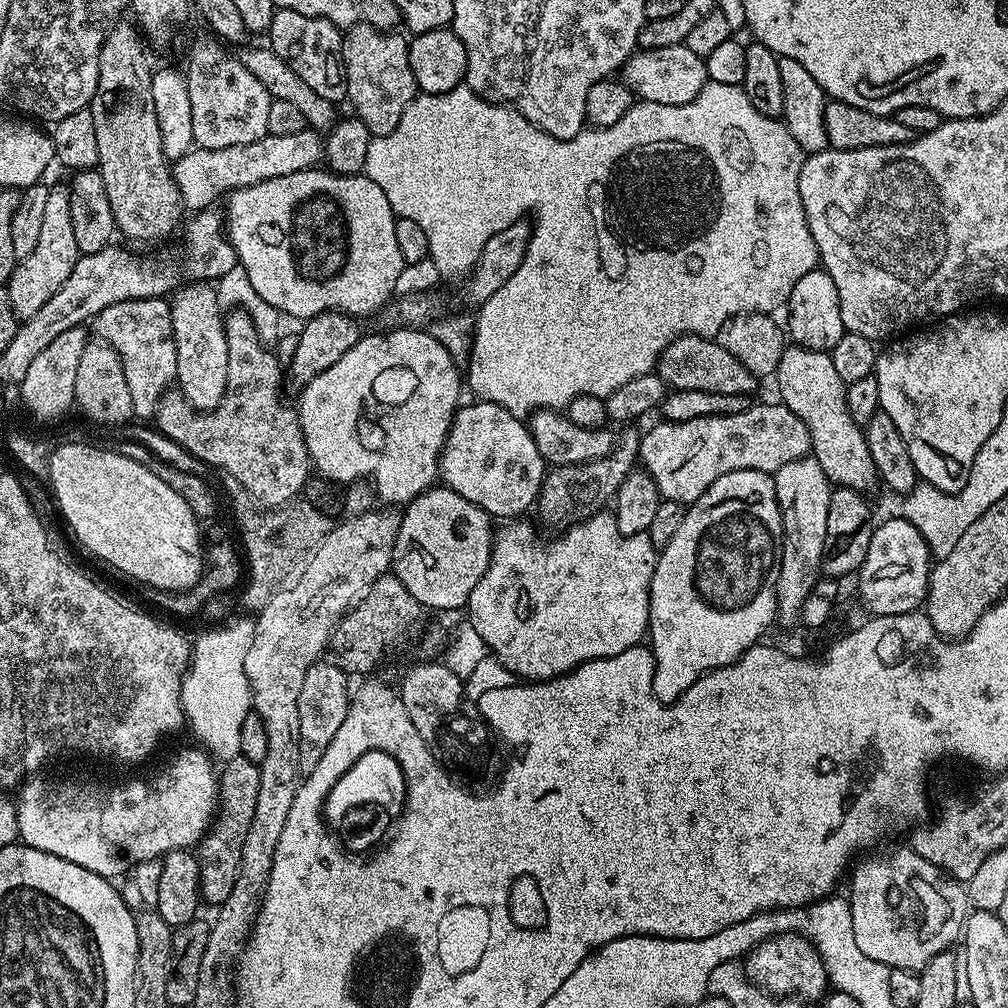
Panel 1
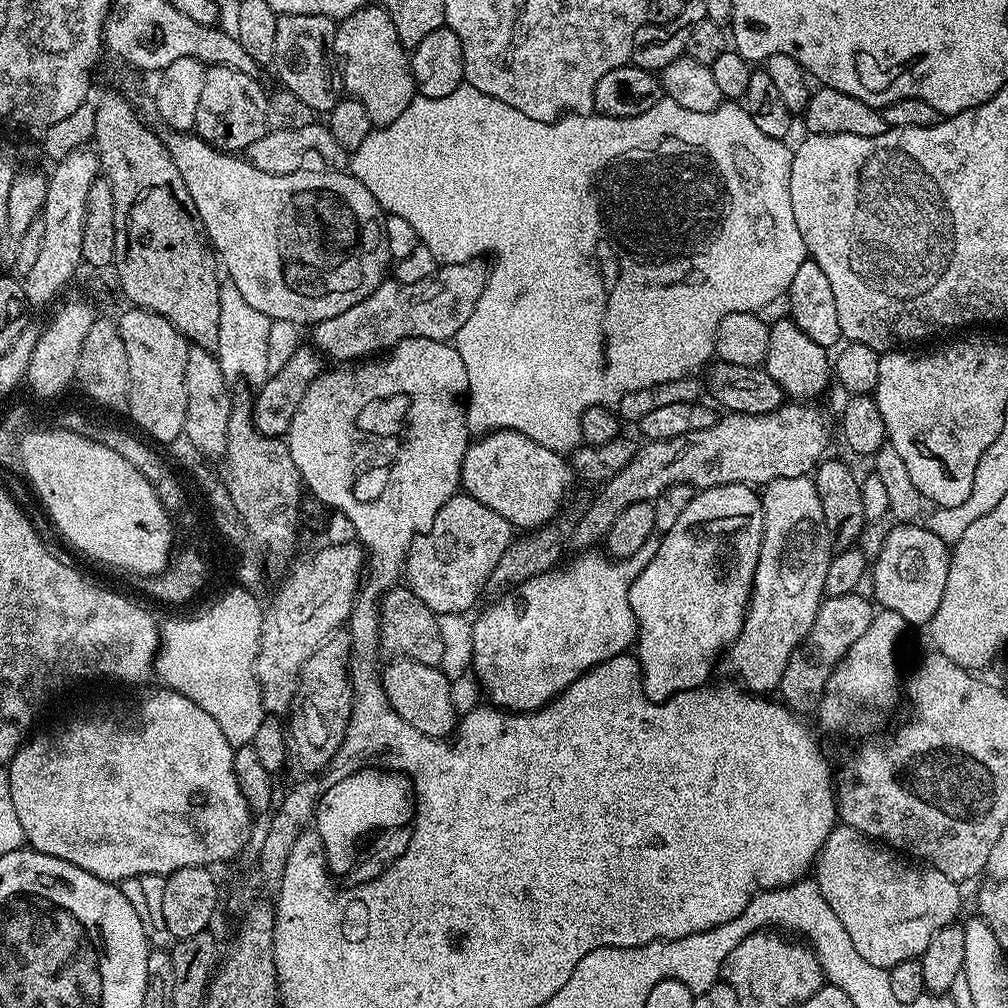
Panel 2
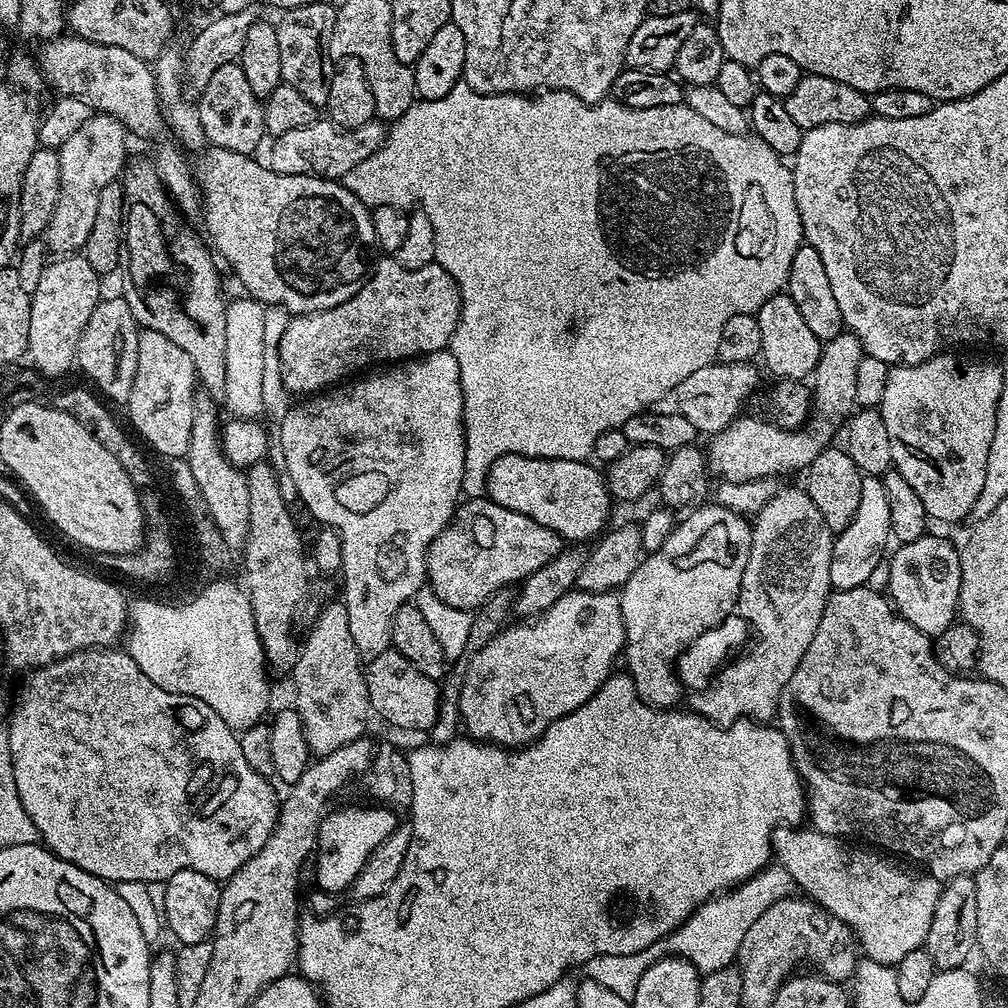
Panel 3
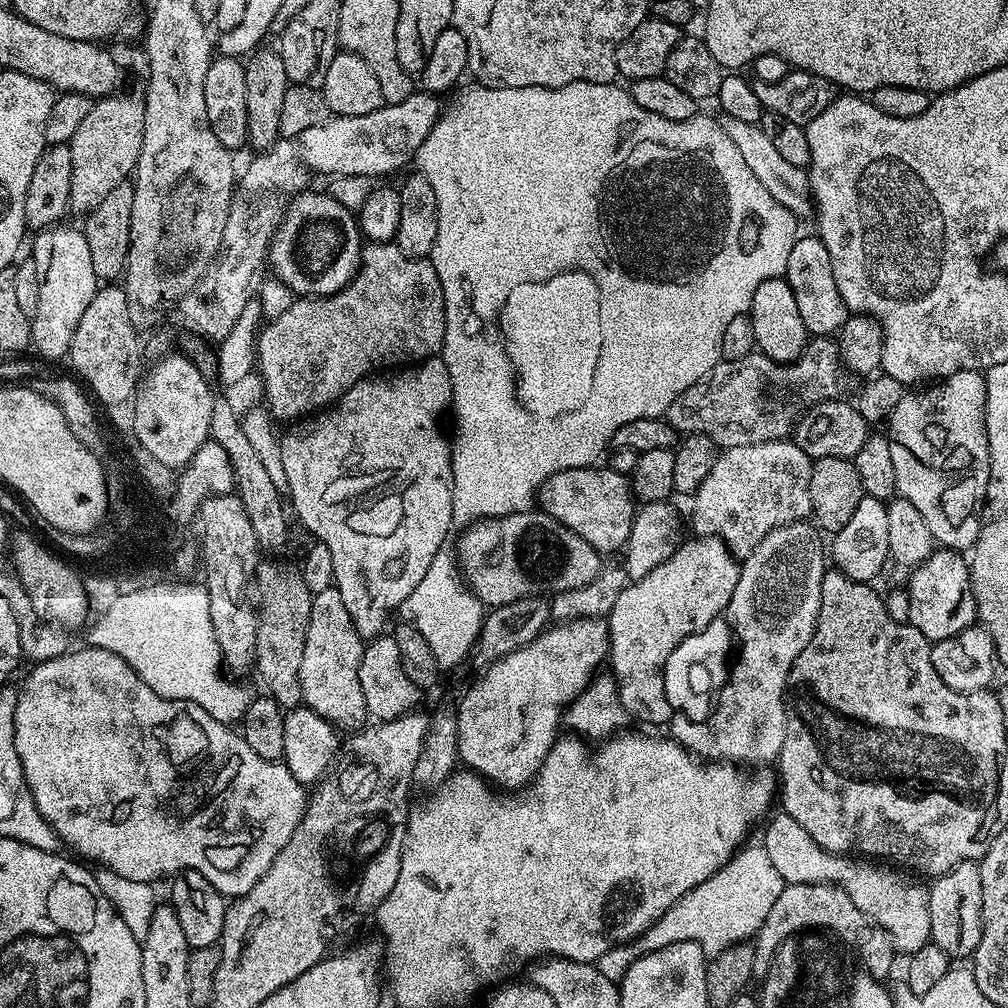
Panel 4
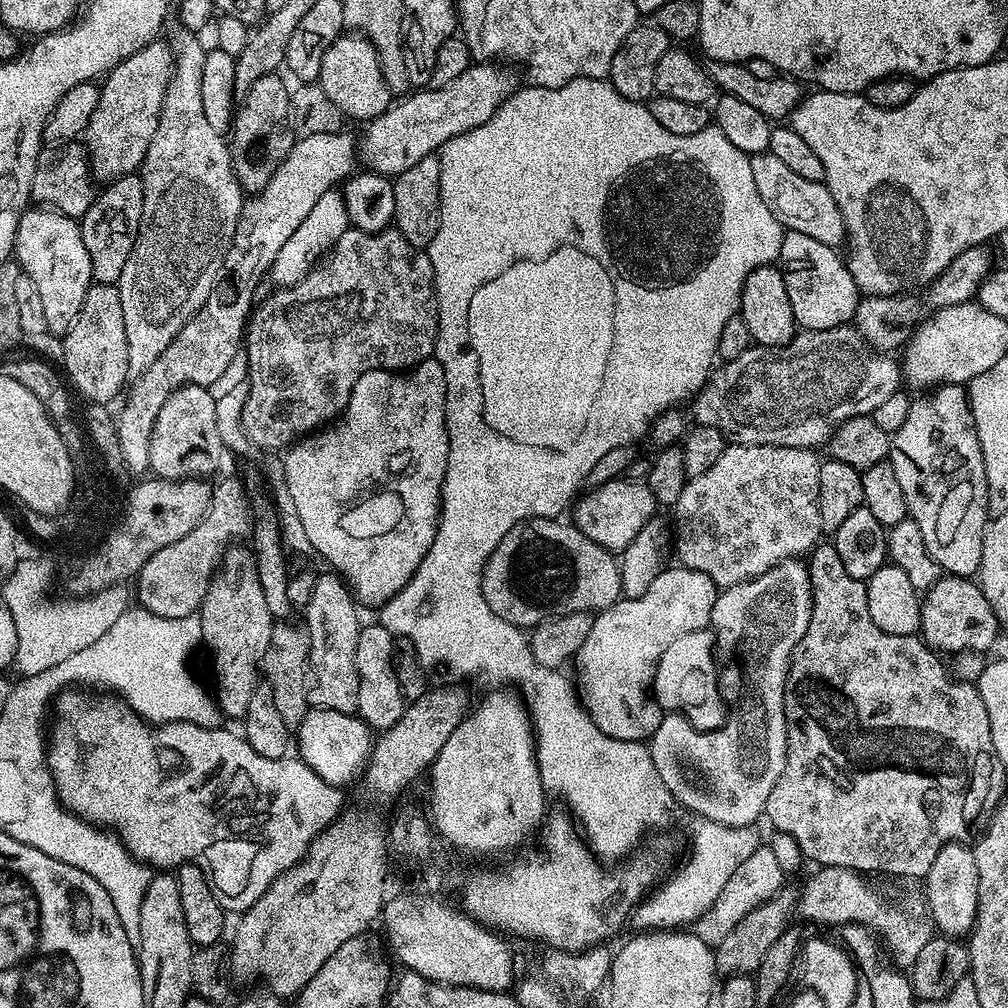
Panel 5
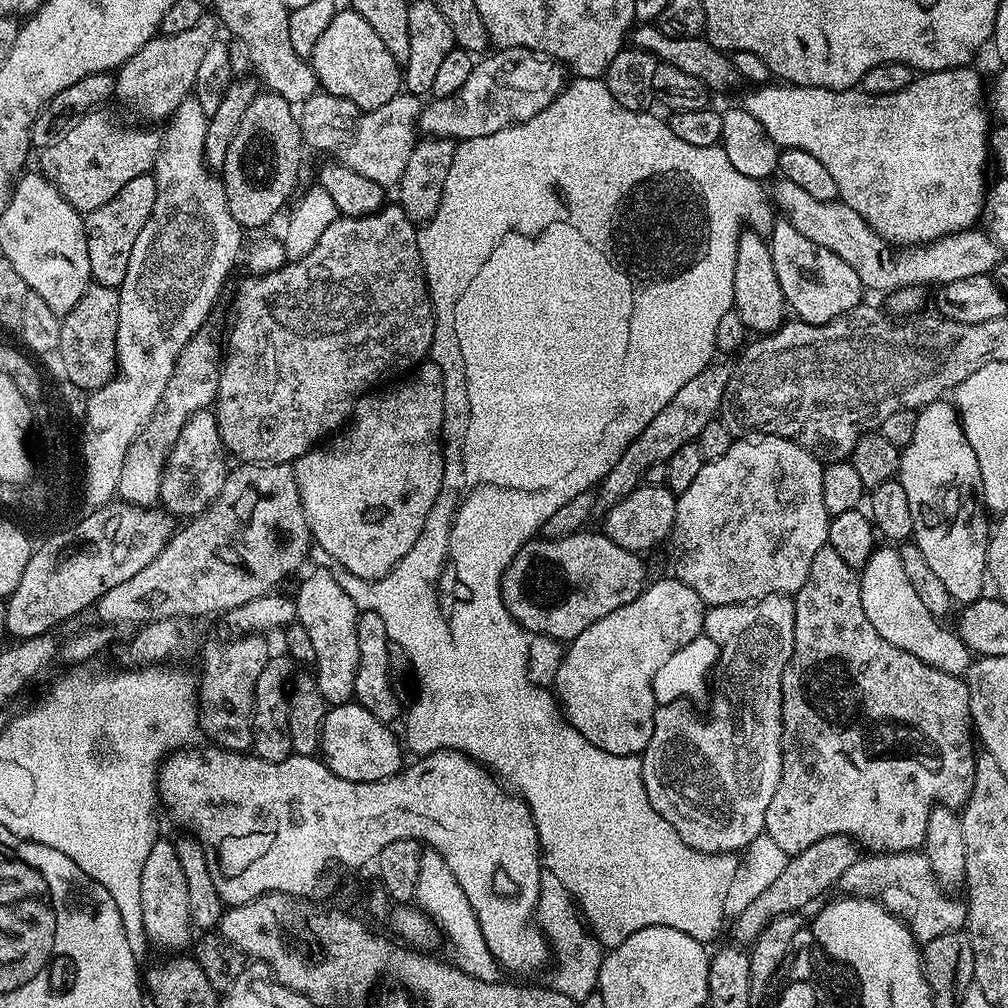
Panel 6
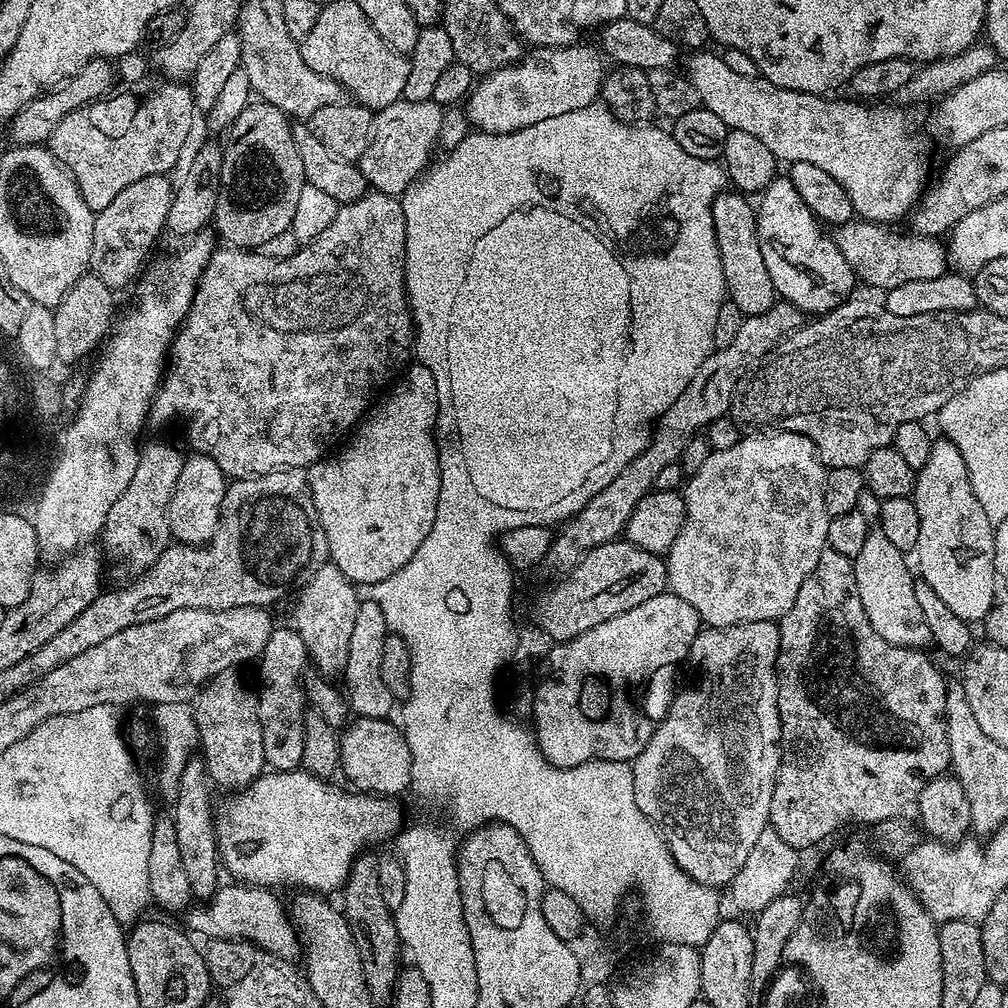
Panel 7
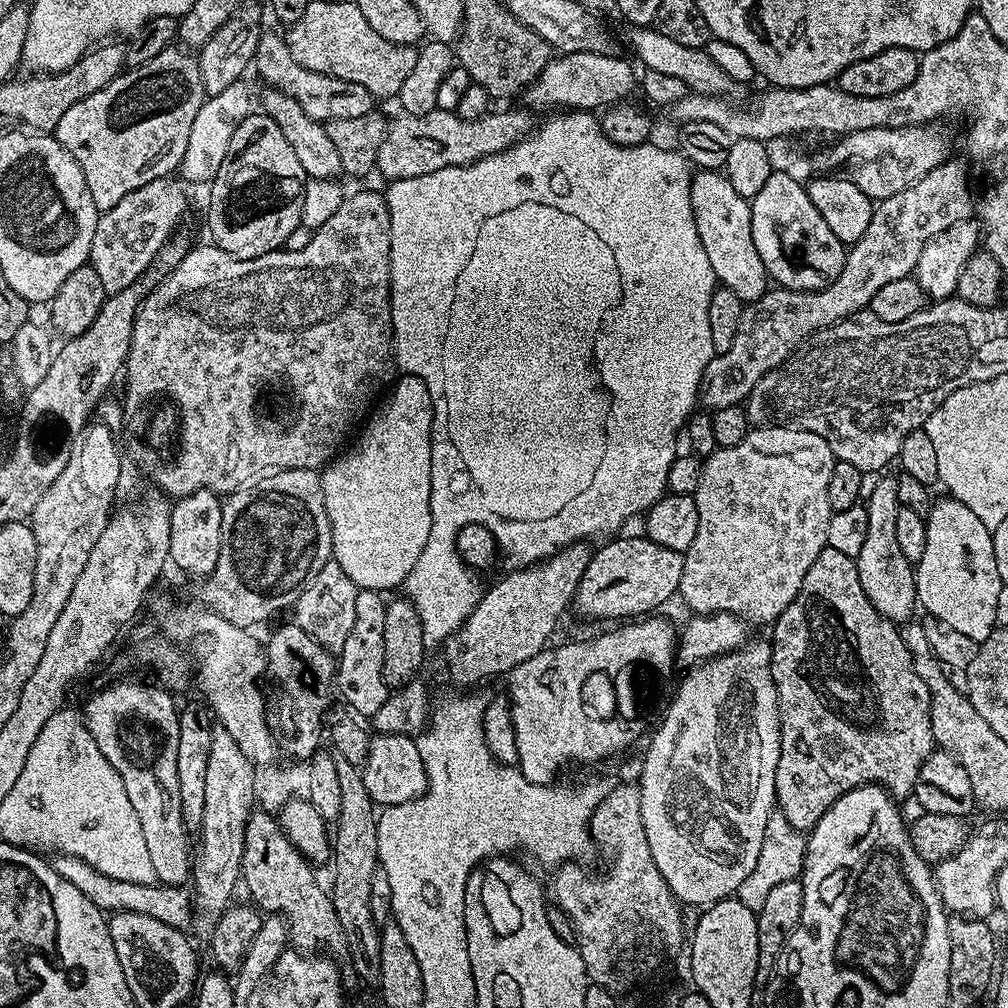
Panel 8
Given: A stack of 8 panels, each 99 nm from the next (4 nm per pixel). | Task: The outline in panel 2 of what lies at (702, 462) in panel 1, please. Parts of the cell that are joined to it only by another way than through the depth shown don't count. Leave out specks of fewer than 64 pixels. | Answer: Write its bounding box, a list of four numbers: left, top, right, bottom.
[566,402,828,550]

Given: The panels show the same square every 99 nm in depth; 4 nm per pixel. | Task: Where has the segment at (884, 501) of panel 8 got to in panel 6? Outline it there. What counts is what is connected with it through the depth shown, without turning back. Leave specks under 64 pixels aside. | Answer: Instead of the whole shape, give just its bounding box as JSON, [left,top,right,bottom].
[859,547,974,677]

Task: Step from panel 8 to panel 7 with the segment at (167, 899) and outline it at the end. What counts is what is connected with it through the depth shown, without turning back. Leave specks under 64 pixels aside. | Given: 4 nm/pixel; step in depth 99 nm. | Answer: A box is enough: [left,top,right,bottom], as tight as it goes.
[187,884,302,959]

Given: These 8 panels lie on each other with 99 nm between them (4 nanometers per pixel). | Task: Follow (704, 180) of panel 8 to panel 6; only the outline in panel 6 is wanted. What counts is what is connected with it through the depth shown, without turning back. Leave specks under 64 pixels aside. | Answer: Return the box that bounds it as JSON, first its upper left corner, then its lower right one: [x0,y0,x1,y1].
[734,230,786,334]

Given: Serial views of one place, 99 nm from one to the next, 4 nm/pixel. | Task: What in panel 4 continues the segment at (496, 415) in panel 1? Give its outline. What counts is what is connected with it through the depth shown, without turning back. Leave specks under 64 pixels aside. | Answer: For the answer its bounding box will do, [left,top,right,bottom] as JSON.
[538,466,638,554]

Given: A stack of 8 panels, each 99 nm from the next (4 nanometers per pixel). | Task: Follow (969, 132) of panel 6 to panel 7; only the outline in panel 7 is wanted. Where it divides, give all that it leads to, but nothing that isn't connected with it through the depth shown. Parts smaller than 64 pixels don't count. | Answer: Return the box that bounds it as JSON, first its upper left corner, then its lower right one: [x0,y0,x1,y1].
[686,50,930,226]

